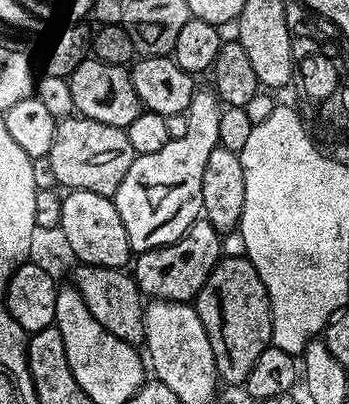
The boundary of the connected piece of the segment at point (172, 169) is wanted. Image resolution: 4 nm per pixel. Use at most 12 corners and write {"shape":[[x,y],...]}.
{"shape":[[198,89],[189,132],[136,156],[113,201],[136,255],[200,221],[220,147],[217,92]]}

